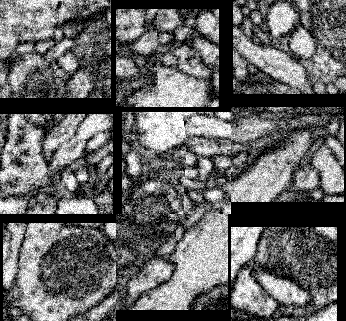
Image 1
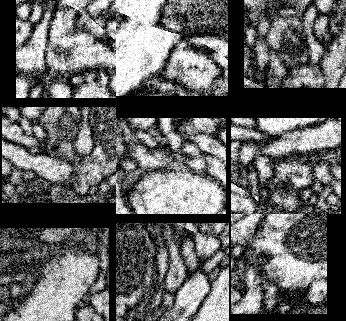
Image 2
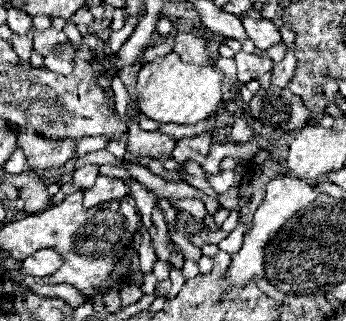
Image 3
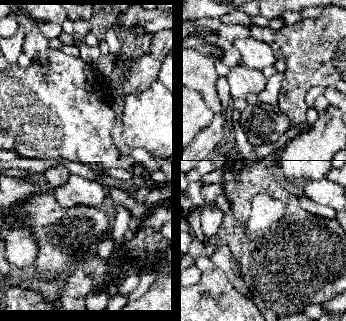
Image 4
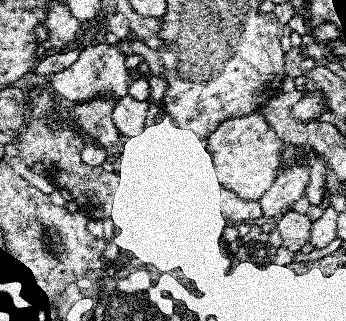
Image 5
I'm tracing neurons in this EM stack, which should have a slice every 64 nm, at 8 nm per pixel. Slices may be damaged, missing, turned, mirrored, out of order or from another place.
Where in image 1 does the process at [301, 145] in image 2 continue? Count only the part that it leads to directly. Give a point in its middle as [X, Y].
[200, 127]

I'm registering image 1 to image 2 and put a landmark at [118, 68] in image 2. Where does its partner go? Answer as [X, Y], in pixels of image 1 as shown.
[192, 271]

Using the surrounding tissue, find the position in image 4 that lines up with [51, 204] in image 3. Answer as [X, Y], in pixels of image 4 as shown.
[18, 190]

